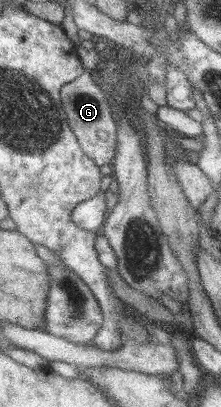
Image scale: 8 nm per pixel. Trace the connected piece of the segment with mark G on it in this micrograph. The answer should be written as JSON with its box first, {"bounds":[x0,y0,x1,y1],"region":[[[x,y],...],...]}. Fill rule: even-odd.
{"bounds":[60,69,118,167],"region":[[[91,69],[85,70],[77,79],[63,85],[60,91],[62,109],[67,114],[68,124],[74,131],[76,138],[78,139],[81,149],[100,167],[106,163],[111,163],[116,156],[116,149],[118,144],[118,127],[113,115],[111,114],[111,105],[109,100],[105,98],[103,90],[98,84],[95,84],[91,77]]]}

